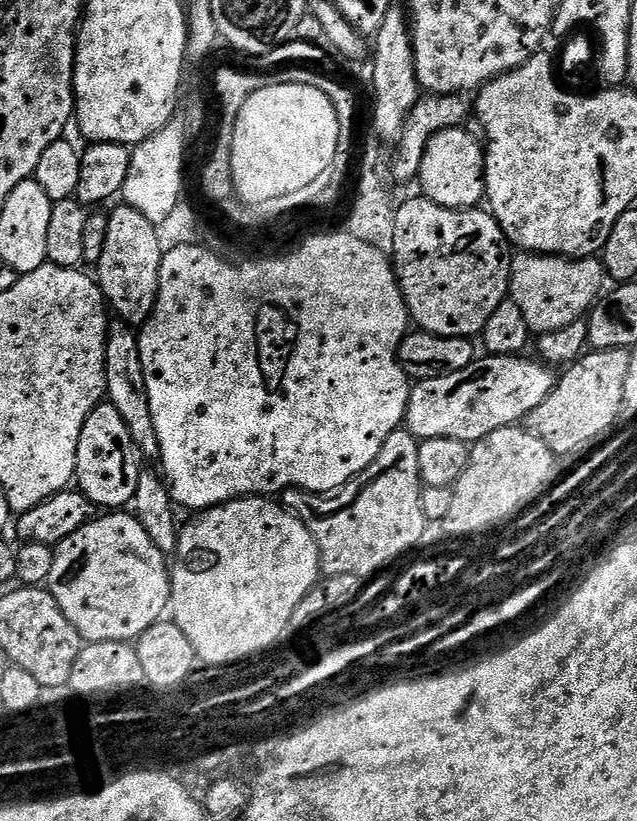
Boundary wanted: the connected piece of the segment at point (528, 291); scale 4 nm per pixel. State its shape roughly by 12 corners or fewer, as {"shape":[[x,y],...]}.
{"shape":[[516,256],[511,299],[537,333],[587,317],[596,258]]}

